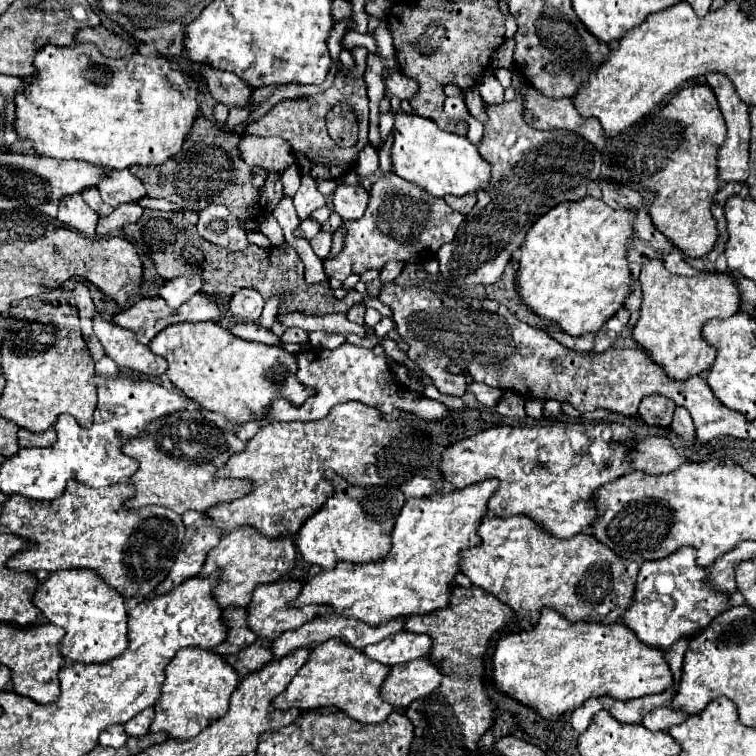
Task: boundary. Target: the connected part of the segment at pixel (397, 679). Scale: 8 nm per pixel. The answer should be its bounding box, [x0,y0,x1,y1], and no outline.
[381,657,441,709]

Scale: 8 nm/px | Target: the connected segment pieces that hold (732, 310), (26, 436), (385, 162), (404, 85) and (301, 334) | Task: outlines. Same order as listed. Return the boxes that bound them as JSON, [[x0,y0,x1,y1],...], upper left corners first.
[[633,259,737,379],[19,427,55,447],[379,131,394,175],[387,71,417,99],[283,327,309,343]]

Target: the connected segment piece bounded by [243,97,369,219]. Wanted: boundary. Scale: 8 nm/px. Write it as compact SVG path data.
M309 97L283 99L281 103L271 107L269 113L259 117L257 121L251 121L243 129L243 133L253 133L253 135L261 135L261 137L265 137L265 135L279 135L279 137L285 137L285 141L289 141L289 145L293 145L293 155L297 157L297 167L301 171L301 187L295 193L293 203L295 203L297 215L301 219L307 219L315 209L325 205L325 197L317 189L317 181L335 179L337 175L343 175L347 171L347 167L349 167L349 171L353 171L355 161L359 157L359 151L369 143L367 141L367 123L363 123L363 127L359 131L361 133L359 133L357 145L347 149L347 151L339 151L337 143L327 135L325 109L317 109L317 103L313 99L309 99Z

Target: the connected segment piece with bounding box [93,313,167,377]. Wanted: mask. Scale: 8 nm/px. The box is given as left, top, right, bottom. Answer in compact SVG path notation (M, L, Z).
M99 313L93 315L93 331L101 341L105 355L109 355L119 367L145 373L149 377L161 377L167 369L167 361L155 355L147 345L141 345L129 329L105 321Z

